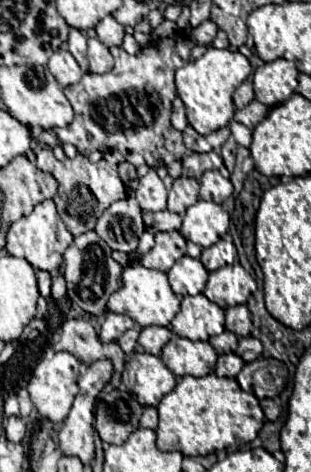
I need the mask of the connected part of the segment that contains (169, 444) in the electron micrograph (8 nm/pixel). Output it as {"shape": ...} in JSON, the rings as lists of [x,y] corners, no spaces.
{"shape":[[[207,374],[201,378],[183,376],[177,382],[175,390],[163,396],[163,400],[159,402],[157,448],[163,452],[181,452],[183,456],[205,456],[217,450],[225,450],[229,446],[241,446],[253,442],[263,424],[265,416],[259,399],[251,392],[243,392],[235,378],[219,378],[215,374]]]}

